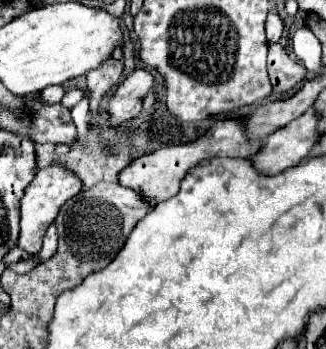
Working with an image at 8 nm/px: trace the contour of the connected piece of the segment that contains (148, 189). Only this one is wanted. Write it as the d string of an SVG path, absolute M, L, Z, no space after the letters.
M217 120L211 130L207 130L201 138L197 138L193 142L159 148L159 150L155 150L151 154L135 158L125 170L119 172L119 182L123 186L127 186L127 188L133 188L141 196L145 196L145 200L151 206L155 206L157 202L169 200L179 192L179 184L181 184L183 176L195 164L199 164L199 162L203 162L207 158L215 158L215 156L249 158L251 152L259 150L259 146L261 146L261 140L247 140L245 138L245 126L239 120Z

